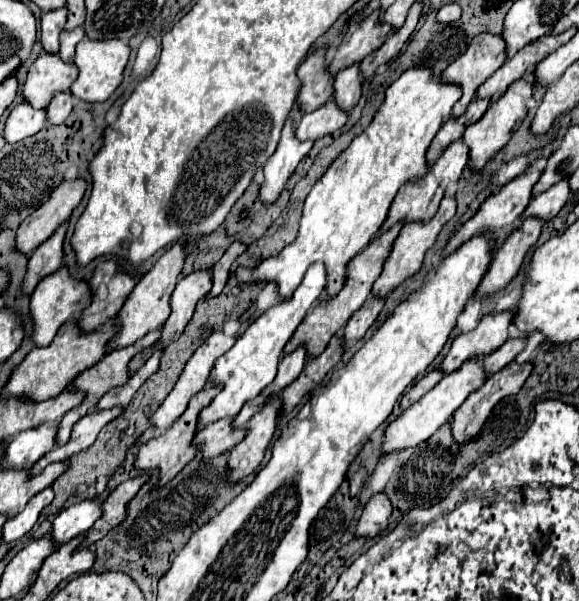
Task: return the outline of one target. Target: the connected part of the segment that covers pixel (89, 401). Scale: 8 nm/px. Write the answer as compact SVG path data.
M155 329L155 331L149 331L145 337L141 337L139 341L135 341L133 345L129 345L129 347L123 347L123 349L115 349L115 351L111 351L109 355L105 355L97 365L93 365L91 369L87 369L87 371L83 371L75 381L73 381L73 385L77 387L77 389L83 389L85 393L87 393L87 397L75 407L75 409L71 409L71 411L67 411L65 415L63 415L63 419L61 419L61 423L59 423L59 445L65 445L67 441L69 441L69 437L71 437L71 431L73 431L73 425L81 419L81 417L85 417L87 413L89 413L89 409L91 407L95 407L97 403L99 403L99 399L111 389L111 387L119 387L119 385L123 385L127 379L129 379L129 369L127 369L127 365L129 365L129 361L139 353L139 351L143 351L143 349L147 349L147 347L153 347L153 343L157 343L159 341L159 337L161 337L161 329Z

